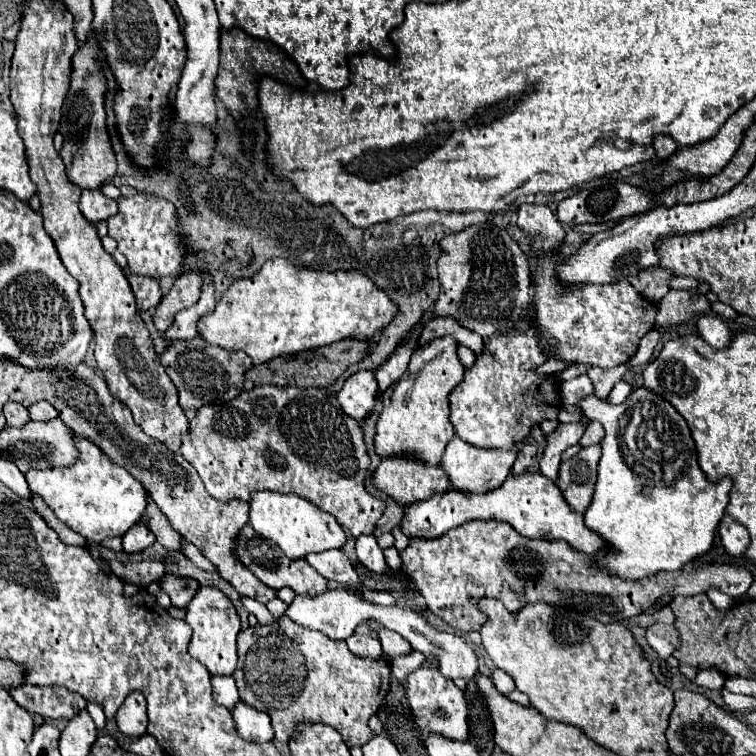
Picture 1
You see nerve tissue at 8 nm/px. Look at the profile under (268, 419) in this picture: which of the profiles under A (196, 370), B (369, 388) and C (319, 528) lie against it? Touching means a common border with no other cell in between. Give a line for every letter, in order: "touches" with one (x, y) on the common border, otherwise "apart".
A: touches (223, 402)
B: touches (344, 410)
C: touches (305, 500)

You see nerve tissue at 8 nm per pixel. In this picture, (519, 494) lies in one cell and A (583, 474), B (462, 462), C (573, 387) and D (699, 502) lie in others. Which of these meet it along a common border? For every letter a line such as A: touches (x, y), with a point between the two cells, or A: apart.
A: touches (566, 500)
B: touches (480, 492)
C: apart
D: touches (595, 532)

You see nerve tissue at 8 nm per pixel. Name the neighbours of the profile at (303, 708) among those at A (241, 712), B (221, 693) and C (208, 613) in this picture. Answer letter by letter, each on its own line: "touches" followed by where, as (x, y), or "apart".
A: touches (263, 712)
B: touches (236, 686)
C: touches (236, 652)

